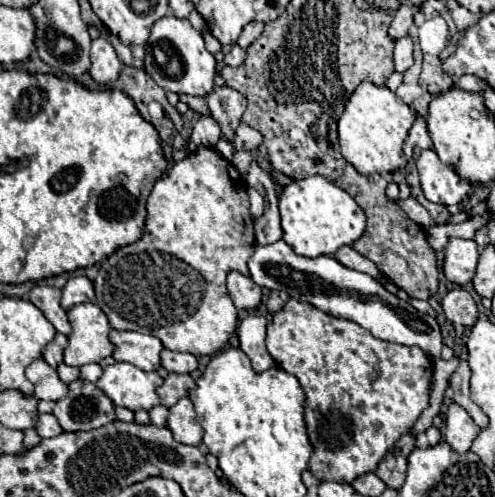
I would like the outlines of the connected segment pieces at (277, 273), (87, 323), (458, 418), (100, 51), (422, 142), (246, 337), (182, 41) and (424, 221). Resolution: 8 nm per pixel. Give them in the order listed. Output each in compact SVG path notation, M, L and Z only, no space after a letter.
M279 240L267 246L255 246L253 256L249 258L249 276L261 288L283 290L291 298L299 302L309 302L311 306L331 316L353 320L359 326L371 330L375 338L403 346L417 346L425 352L429 360L441 358L443 334L433 316L417 312L405 300L399 300L395 294L387 292L383 284L377 282L375 278L351 270L331 256L319 256L319 258L297 256L283 240Z
M91 302L75 304L69 312L73 332L69 334L69 346L63 350L63 362L69 366L83 366L99 362L113 352L109 342L109 322L103 310Z
M449 402L445 410L445 442L459 454L469 452L473 440L479 436L479 426L473 422L473 418L467 414L463 406L457 402Z
M95 38L91 42L91 68L89 74L97 84L109 84L121 72L121 60L117 58L113 46L105 38Z
M417 116L417 120L415 120L413 128L409 130L409 136L407 136L405 144L403 144L403 152L405 152L407 160L413 164L419 158L419 154L423 150L427 150L427 148L433 148L433 142L431 142L431 136L427 132L425 120L421 116Z
M253 314L253 316L247 316L245 320L241 320L241 324L237 328L237 336L241 342L241 350L251 358L253 370L263 372L275 364L265 346L267 320L263 316Z
M163 16L153 28L151 36L145 44L145 72L163 88L177 94L191 96L207 96L213 90L213 74L215 74L215 58L205 50L205 42L201 34L189 24L187 18Z
M407 198L407 200L399 200L399 204L403 206L403 210L409 214L409 218L413 218L419 226L423 226L423 228L429 228L429 226L433 226L435 222L433 222L433 218L429 216L429 212L427 212L427 208L425 206L421 206L415 198Z

